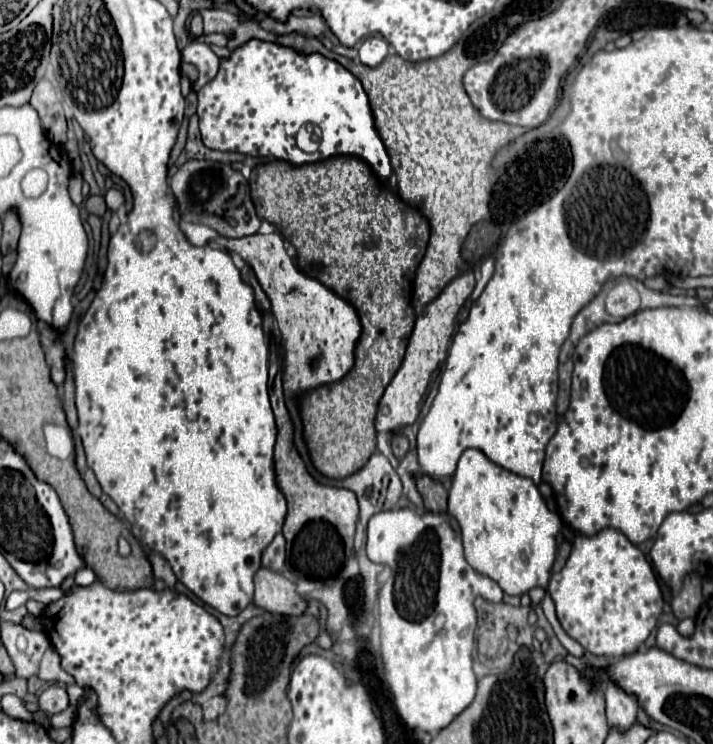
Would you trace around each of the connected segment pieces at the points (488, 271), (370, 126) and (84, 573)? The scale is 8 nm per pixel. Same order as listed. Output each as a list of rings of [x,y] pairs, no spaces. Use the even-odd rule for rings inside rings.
[[[493,256],[491,258],[487,258],[485,262],[483,262],[483,266],[481,266],[481,278],[477,280],[477,286],[475,286],[475,290],[473,290],[473,294],[471,294],[471,298],[473,300],[477,300],[479,298],[479,294],[483,292],[483,288],[485,288],[485,284],[489,282],[489,278],[493,276]]]
[[[251,38],[243,46],[235,48],[227,58],[221,58],[217,76],[207,82],[199,94],[199,130],[203,144],[209,150],[221,152],[241,152],[247,156],[263,156],[285,160],[291,164],[311,164],[327,160],[329,156],[357,156],[367,162],[379,178],[387,180],[391,176],[389,154],[383,146],[383,140],[375,128],[375,118],[369,106],[369,96],[363,90],[363,84],[357,76],[353,76],[345,66],[337,60],[325,58],[319,52],[301,54],[295,48],[281,46],[275,42],[263,42],[259,38]],[[301,124],[317,124],[323,130],[323,148],[317,154],[307,154],[295,146],[295,134]]]
[[[83,568],[83,570],[79,570],[79,572],[75,574],[75,584],[73,584],[73,586],[89,588],[89,586],[91,586],[91,584],[95,584],[95,582],[99,582],[97,574],[95,574],[91,568]]]

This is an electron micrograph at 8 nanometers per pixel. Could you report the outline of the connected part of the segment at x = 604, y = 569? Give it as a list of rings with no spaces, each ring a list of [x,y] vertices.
[[[605,528],[595,536],[577,532],[567,564],[551,576],[547,590],[557,602],[557,618],[563,630],[595,656],[621,658],[633,654],[663,612],[663,592],[650,561],[615,528]]]

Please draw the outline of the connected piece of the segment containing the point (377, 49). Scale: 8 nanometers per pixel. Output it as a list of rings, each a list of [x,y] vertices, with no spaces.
[[[371,36],[371,38],[363,40],[363,44],[359,46],[359,60],[365,66],[377,66],[387,56],[387,50],[389,50],[389,44],[385,42],[385,38]]]

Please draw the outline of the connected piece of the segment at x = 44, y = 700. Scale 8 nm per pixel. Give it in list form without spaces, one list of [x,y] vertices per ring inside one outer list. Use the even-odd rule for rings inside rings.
[[[49,686],[41,696],[39,696],[39,708],[47,714],[59,714],[69,706],[69,696],[63,686]]]

